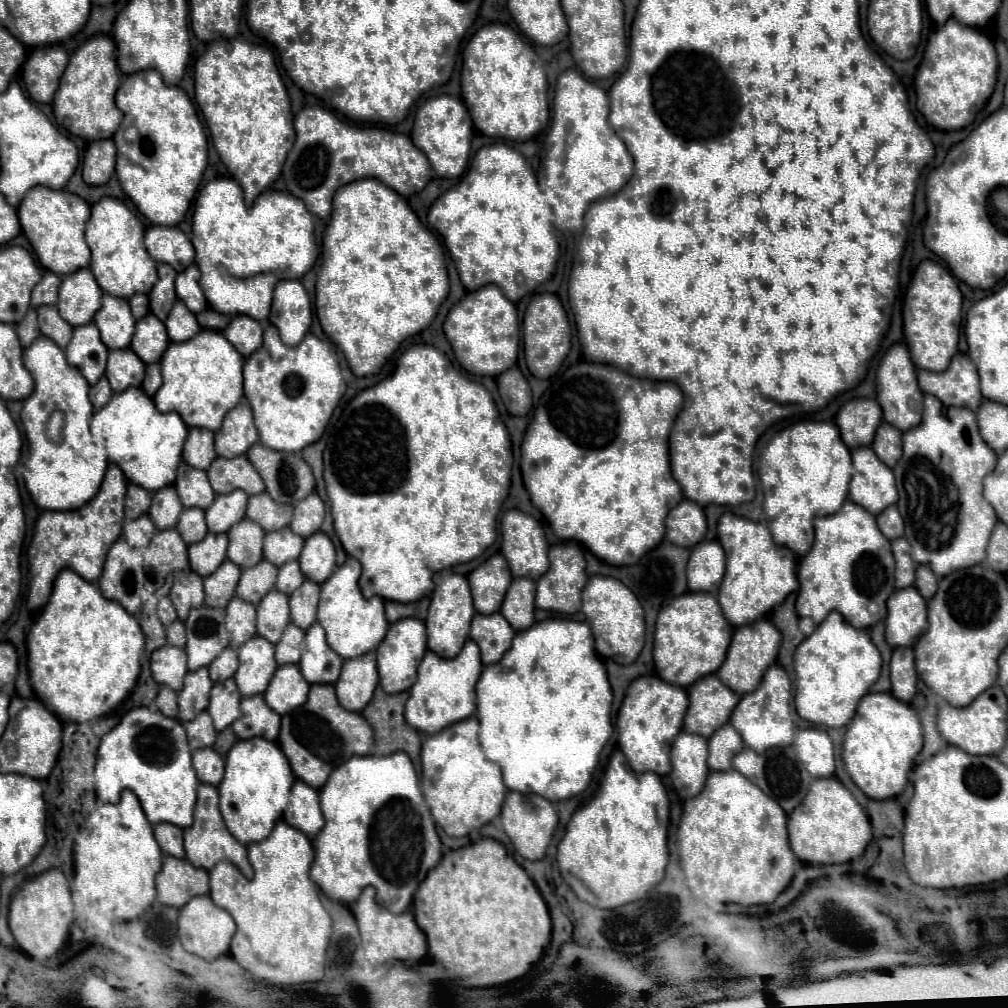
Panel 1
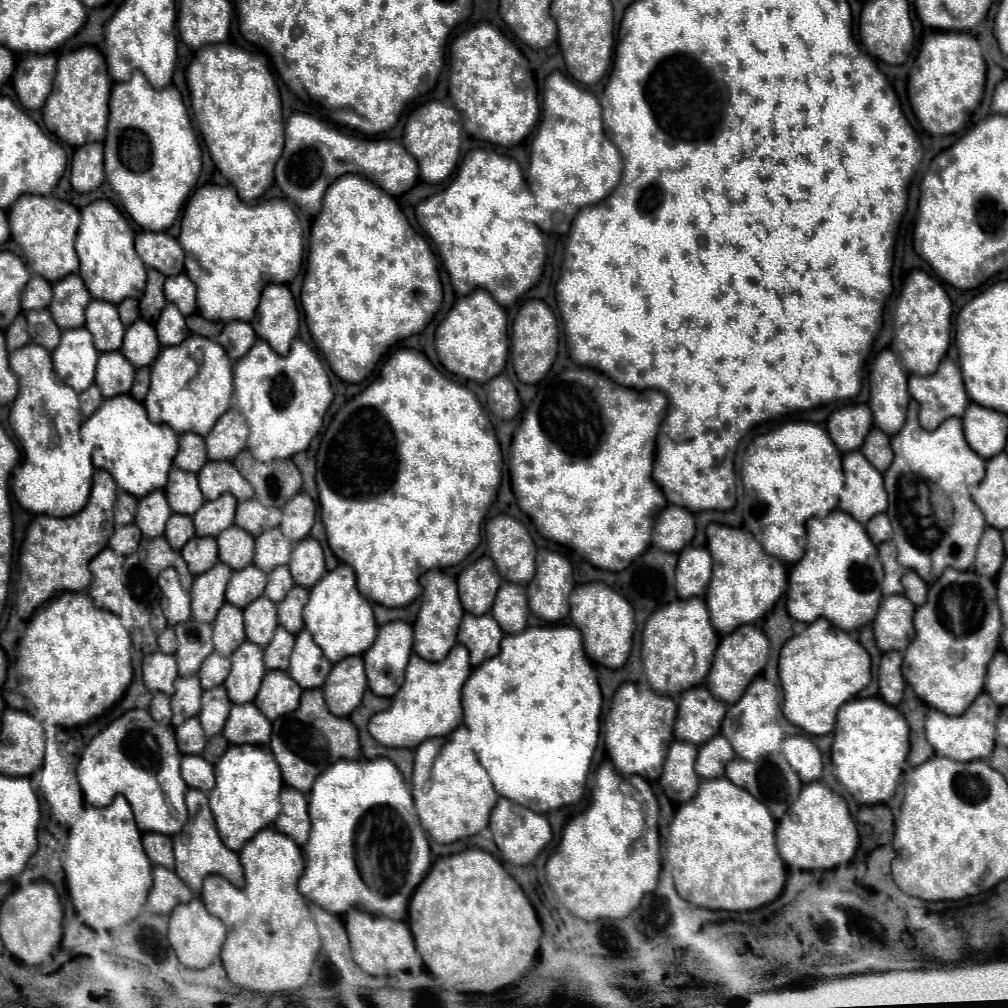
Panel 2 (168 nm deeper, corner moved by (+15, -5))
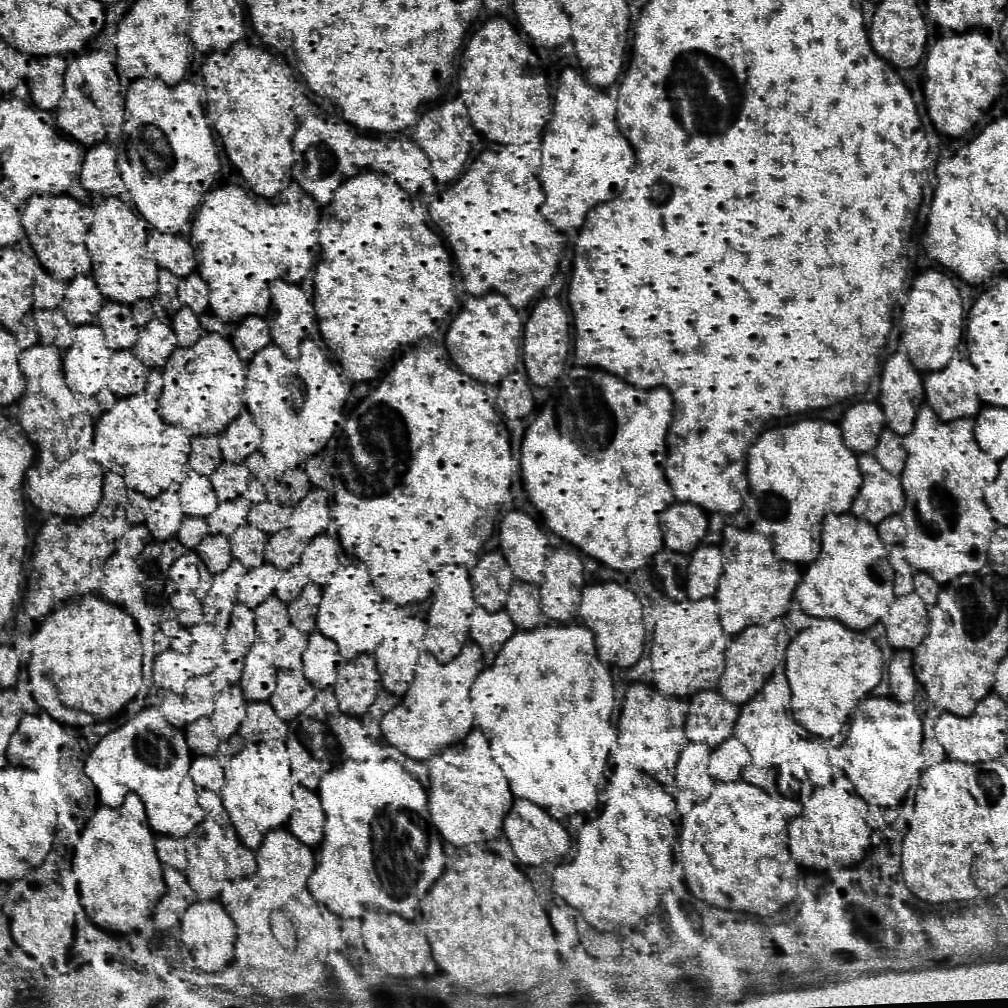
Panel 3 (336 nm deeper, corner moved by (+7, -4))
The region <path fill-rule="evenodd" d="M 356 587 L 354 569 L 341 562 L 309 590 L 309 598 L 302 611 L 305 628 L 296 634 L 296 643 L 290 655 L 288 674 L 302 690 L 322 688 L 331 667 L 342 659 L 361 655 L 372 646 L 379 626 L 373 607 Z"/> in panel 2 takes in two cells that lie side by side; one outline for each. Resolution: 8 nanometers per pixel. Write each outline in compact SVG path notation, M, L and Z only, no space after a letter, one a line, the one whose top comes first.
M341 562L333 571L325 575L309 590L309 598L302 611L305 629L310 631L314 643L323 651L332 664L342 659L361 655L372 646L379 626L373 615L373 607L356 587L354 569Z
M301 629L296 634L296 643L290 655L288 674L295 679L302 690L322 688L325 679L333 667L327 661L320 647L317 647L308 629Z

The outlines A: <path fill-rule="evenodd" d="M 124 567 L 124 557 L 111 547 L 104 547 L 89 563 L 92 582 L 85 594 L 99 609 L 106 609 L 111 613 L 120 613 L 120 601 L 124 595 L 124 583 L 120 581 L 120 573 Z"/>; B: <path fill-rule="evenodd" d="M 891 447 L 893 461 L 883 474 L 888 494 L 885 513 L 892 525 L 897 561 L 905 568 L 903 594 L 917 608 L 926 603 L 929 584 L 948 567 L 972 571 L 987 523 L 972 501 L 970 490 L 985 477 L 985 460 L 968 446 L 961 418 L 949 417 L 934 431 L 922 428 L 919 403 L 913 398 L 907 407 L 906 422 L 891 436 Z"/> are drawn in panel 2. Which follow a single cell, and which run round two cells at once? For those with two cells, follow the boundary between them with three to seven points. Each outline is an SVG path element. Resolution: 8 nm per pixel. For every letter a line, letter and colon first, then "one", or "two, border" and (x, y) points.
A: one
B: two, border (905, 570), (913, 570), (928, 584)

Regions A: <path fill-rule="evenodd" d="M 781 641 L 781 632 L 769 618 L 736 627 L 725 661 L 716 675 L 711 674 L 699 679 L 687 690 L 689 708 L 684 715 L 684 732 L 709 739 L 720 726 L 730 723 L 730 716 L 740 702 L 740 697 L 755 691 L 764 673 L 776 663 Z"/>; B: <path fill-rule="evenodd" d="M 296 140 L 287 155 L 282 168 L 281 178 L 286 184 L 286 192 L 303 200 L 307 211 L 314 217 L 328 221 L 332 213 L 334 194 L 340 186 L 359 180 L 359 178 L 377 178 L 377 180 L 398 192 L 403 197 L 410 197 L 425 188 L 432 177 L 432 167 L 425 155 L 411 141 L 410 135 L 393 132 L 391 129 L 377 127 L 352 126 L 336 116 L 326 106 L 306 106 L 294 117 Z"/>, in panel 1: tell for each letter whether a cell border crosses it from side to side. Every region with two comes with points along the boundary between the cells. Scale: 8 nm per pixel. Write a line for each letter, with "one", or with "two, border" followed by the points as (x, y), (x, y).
A: two, border (717, 674), (725, 685), (740, 696)
B: one

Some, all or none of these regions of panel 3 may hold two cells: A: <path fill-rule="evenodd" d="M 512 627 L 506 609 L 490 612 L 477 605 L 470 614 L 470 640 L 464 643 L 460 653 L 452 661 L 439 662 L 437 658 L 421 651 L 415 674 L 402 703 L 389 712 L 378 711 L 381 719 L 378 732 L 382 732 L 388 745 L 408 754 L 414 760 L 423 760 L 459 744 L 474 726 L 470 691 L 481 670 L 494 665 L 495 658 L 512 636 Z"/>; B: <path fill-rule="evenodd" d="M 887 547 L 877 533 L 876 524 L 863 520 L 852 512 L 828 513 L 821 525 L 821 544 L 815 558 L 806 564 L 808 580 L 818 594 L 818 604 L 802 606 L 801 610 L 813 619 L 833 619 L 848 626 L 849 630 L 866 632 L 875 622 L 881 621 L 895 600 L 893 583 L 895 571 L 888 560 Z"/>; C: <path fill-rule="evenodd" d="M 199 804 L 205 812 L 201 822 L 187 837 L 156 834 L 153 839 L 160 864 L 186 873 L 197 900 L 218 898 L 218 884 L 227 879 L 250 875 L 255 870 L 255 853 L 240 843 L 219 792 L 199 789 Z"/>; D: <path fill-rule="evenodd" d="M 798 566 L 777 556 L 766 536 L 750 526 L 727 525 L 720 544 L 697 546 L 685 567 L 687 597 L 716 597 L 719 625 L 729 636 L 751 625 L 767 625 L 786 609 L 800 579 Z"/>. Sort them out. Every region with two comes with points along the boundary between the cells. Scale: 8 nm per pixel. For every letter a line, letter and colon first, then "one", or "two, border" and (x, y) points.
A: two, border (470, 640), (480, 649), (482, 665), (484, 667)
B: one
C: two, border (184, 838), (187, 863), (184, 871)
D: two, border (720, 544), (723, 571), (720, 574), (716, 596)

